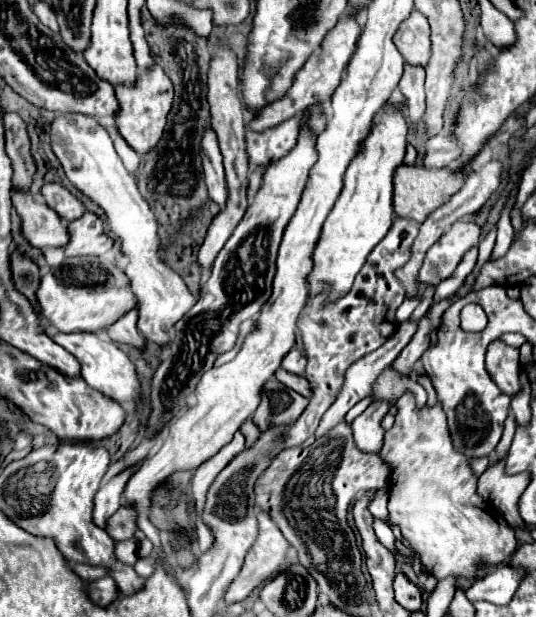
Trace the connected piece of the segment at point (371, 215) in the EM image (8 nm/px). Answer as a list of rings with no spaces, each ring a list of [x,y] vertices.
[[[388,100],[386,108],[374,116],[368,136],[362,140],[358,154],[344,174],[344,188],[338,196],[330,216],[324,222],[322,236],[314,250],[314,270],[310,272],[310,298],[330,288],[330,296],[342,296],[350,290],[354,276],[360,272],[370,248],[386,236],[392,224],[392,180],[396,168],[406,156],[406,106]]]

